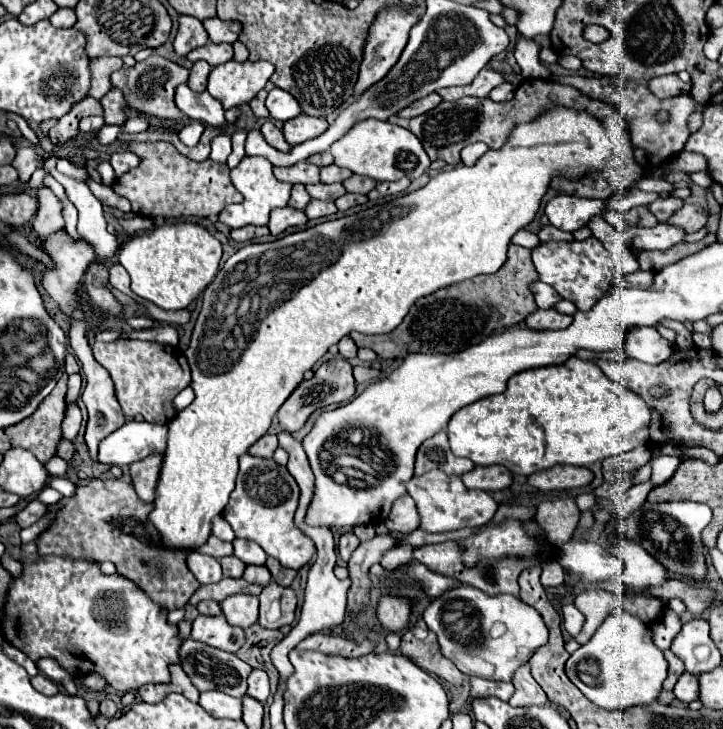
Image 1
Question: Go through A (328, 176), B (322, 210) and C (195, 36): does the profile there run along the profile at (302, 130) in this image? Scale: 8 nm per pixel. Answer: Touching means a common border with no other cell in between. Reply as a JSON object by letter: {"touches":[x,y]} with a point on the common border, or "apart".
{"A":"apart","B":"apart","C":"apart"}

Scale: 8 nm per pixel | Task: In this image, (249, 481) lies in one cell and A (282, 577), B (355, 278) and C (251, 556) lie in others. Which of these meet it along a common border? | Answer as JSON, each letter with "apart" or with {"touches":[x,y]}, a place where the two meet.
{"A":{"touches":[282,563]},"B":{"touches":[235,482]},"C":{"touches":[255,542]}}

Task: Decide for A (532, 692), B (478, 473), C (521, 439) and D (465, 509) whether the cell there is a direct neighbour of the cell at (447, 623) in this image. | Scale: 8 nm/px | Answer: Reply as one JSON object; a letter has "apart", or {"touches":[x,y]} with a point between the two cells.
{"A":{"touches":[516,670]},"B":"apart","C":"apart","D":"apart"}

